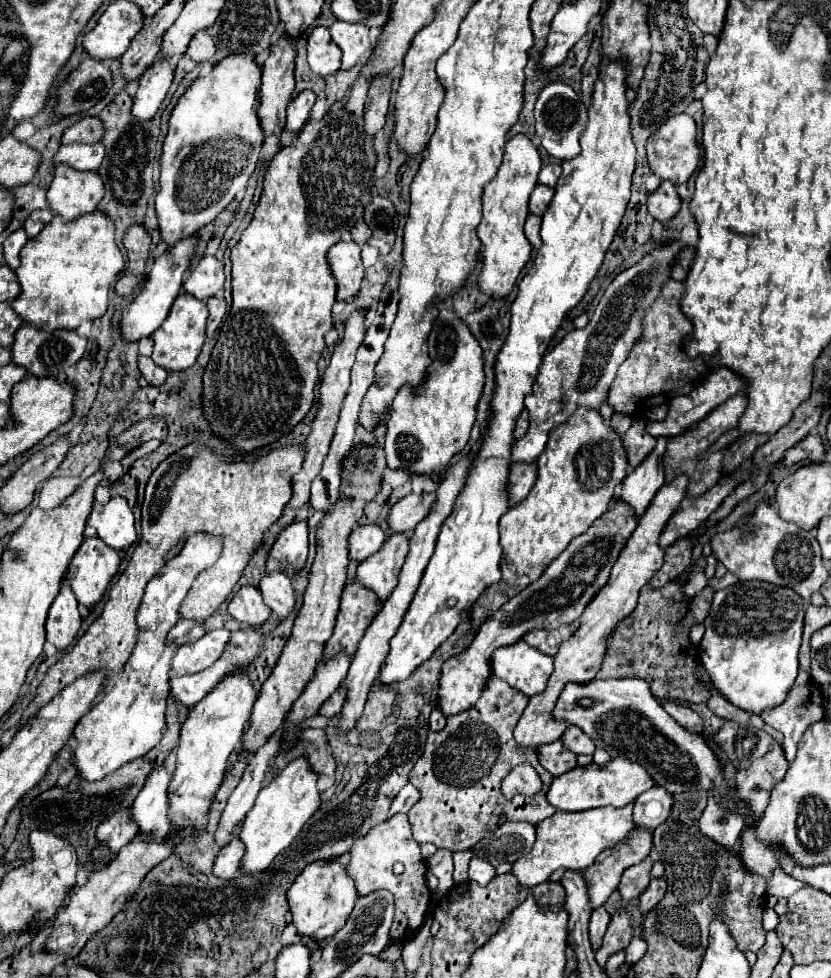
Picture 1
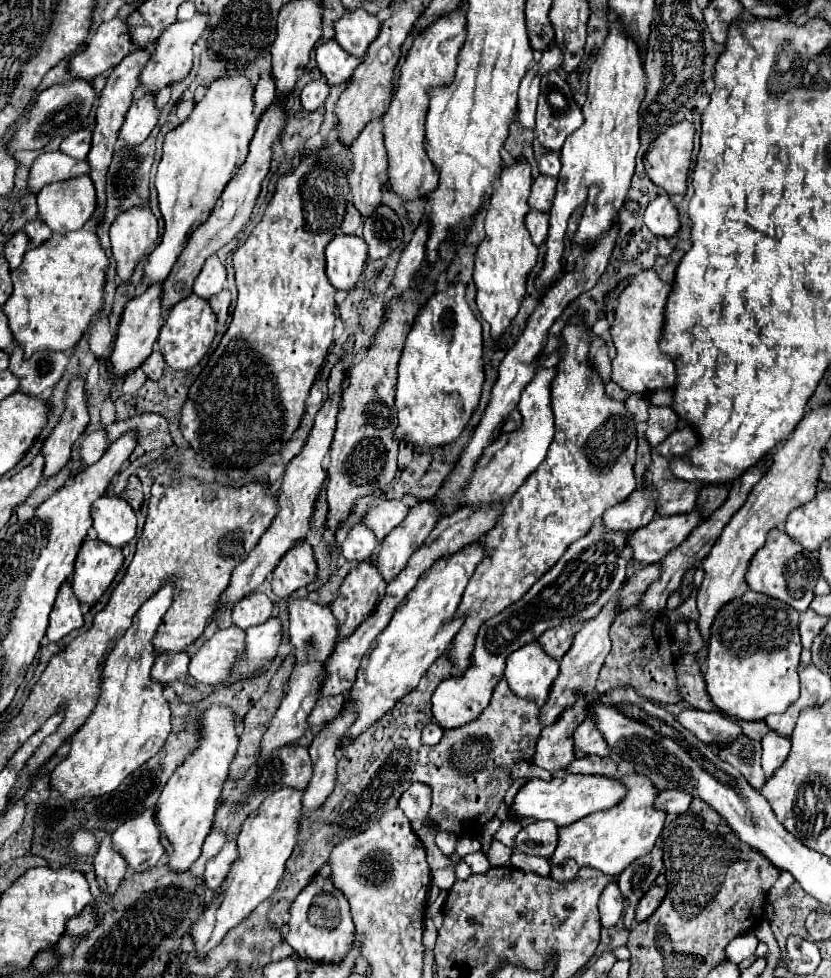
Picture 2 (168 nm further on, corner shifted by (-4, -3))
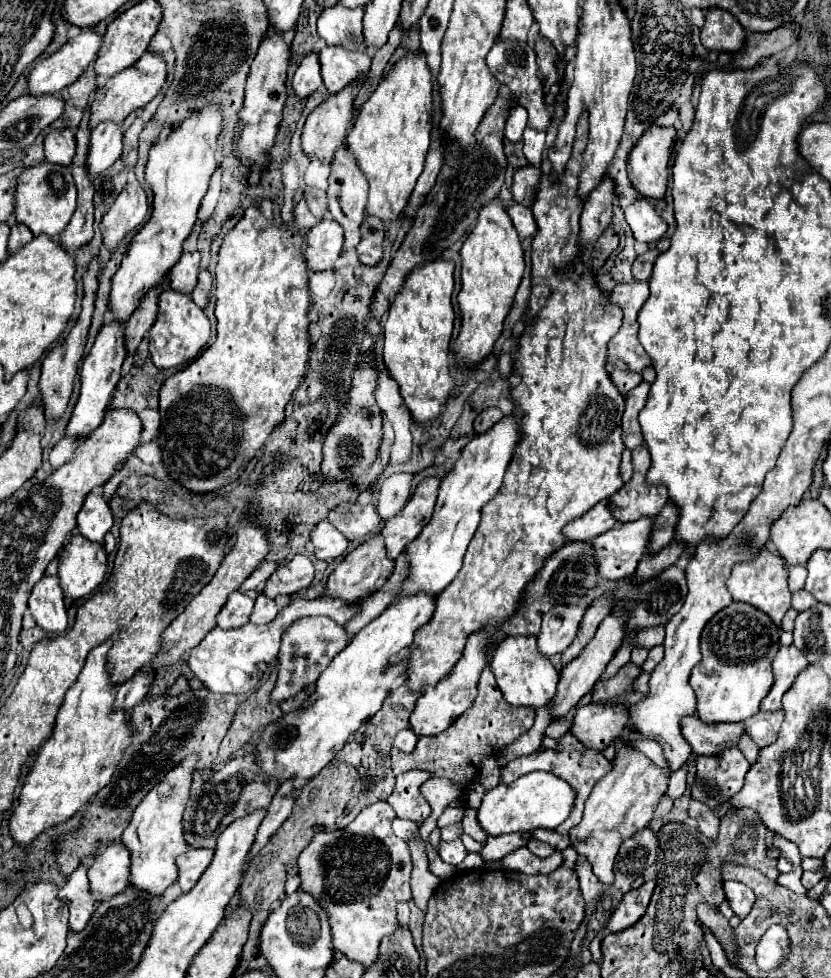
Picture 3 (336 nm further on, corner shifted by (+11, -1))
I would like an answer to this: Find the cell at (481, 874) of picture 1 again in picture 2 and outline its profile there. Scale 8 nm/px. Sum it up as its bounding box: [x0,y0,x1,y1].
[463,852,491,874]

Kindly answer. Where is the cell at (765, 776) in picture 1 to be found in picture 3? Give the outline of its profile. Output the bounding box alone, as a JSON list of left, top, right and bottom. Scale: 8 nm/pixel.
[744,712,784,750]

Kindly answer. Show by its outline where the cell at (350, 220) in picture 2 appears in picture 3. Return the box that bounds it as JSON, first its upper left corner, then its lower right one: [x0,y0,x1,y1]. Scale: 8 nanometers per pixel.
[304,188,328,220]

